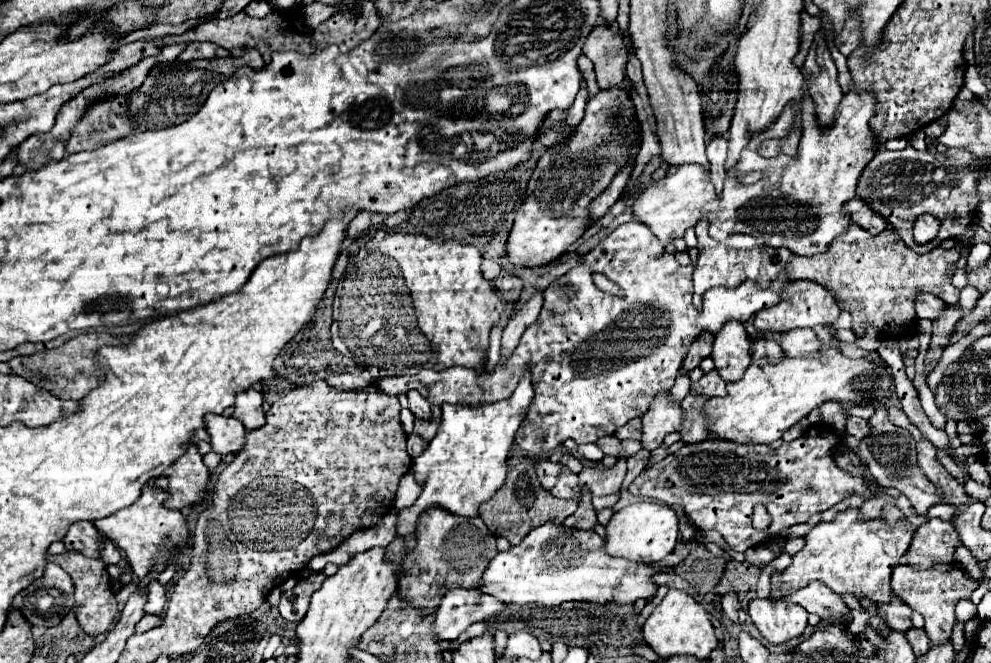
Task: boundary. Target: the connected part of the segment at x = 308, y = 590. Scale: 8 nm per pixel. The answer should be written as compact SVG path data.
M315 573L303 581L299 581L291 591L285 591L281 595L281 603L279 603L279 613L285 621L293 621L299 623L309 607L309 599L311 593L315 593L321 587L321 581L325 581L323 573Z

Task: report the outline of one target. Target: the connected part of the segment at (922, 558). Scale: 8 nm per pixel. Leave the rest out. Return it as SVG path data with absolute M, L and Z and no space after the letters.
M931 519L917 527L907 553L901 557L901 563L921 571L941 563L951 563L957 541L959 535L949 521Z

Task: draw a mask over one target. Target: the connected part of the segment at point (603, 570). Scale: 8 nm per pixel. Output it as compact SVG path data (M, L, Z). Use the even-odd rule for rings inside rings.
M545 523L537 529L533 529L521 545L511 547L511 551L501 551L491 563L487 573L483 575L483 587L481 591L487 595L493 595L501 603L515 603L515 605L529 605L537 603L543 607L555 607L565 601L587 601L587 603L617 603L617 605L629 605L637 599L651 601L657 593L657 585L653 581L653 575L661 569L655 569L647 563L635 563L629 559L615 559L609 557L603 549L603 539L595 531L579 531L573 527L561 527L555 523Z

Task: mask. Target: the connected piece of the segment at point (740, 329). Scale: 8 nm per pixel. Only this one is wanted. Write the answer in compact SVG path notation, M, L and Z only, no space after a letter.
M739 321L725 323L723 329L715 335L713 355L711 355L719 375L727 383L739 381L751 363L751 355L753 349L745 327Z

